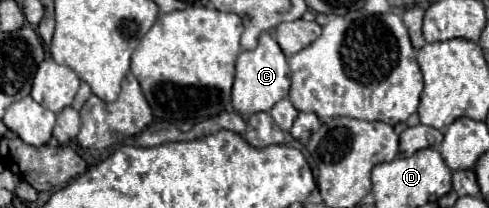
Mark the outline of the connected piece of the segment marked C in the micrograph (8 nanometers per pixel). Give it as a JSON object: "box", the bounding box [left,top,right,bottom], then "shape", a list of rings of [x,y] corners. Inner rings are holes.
{"box":[232,33,290,115],"shape":[[[262,33],[258,39],[258,47],[252,51],[242,51],[236,59],[236,77],[232,87],[232,107],[240,115],[252,115],[260,111],[270,111],[280,99],[284,99],[290,91],[290,69],[286,57],[270,37],[270,33]]]}

